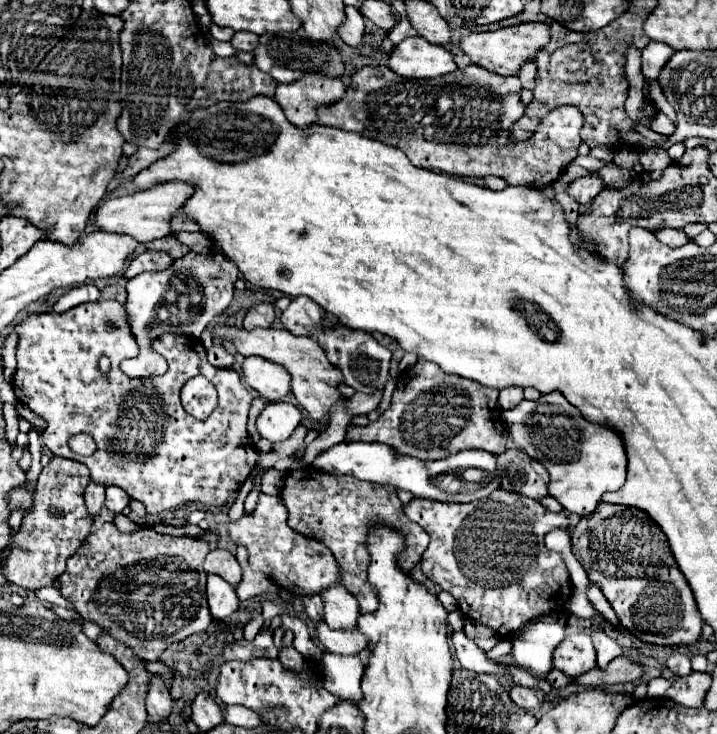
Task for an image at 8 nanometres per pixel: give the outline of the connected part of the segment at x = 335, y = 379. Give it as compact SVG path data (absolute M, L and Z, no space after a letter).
M218 325L214 329L214 337L218 337L220 341L224 341L224 339L232 341L244 357L260 355L264 359L284 365L292 375L292 393L296 395L298 403L308 411L308 415L318 423L326 423L330 417L330 409L338 403L346 401L346 397L338 389L344 383L344 375L340 375L338 367L332 367L332 363L326 359L320 345L310 337L298 337L284 329L282 331L278 331L278 329L244 331L238 327L224 327L224 325L222 327Z

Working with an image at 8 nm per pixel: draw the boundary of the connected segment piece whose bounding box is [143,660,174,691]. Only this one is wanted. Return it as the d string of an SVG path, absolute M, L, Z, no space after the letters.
M143 660L143 663L144 663L146 670L149 672L160 673L160 674L165 674L167 676L170 676L171 681L168 682L168 689L170 691L171 690L171 683L174 678L174 671L171 670L168 666L166 666L161 661L149 662L149 661Z

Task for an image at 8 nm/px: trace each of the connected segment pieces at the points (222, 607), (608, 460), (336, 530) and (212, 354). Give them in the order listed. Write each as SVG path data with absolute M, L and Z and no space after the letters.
M208 575L206 595L208 595L210 613L216 619L228 619L240 607L240 599L236 595L236 589L228 581L220 579L218 575Z
M556 393L542 395L538 401L524 399L520 405L502 411L504 425L516 447L540 461L550 473L548 491L560 505L572 513L588 515L596 509L600 495L616 491L626 481L628 457L624 453L624 439L608 425L586 421L576 407L568 413L556 413Z
M288 477L284 483L284 489L280 493L282 503L288 507L288 525L308 537L314 537L334 553L334 557L340 561L340 567L344 571L342 575L342 585L358 599L360 603L360 613L372 613L378 607L376 591L370 587L366 579L366 569L368 569L368 551L366 551L366 533L368 525L378 519L384 523L390 523L398 531L404 533L406 537L406 553L400 557L400 565L404 571L412 571L414 565L420 561L422 553L428 547L428 535L418 523L412 523L404 515L404 507L400 499L396 497L394 487L384 487L378 483L364 483L352 477L330 477L326 483L304 477Z
M212 345L208 349L208 361L216 367L232 367L234 363L234 357L222 347L222 345Z

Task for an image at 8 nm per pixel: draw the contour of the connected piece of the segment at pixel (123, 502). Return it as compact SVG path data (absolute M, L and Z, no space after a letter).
M106 487L106 507L112 513L120 513L130 503L130 497L120 487Z

